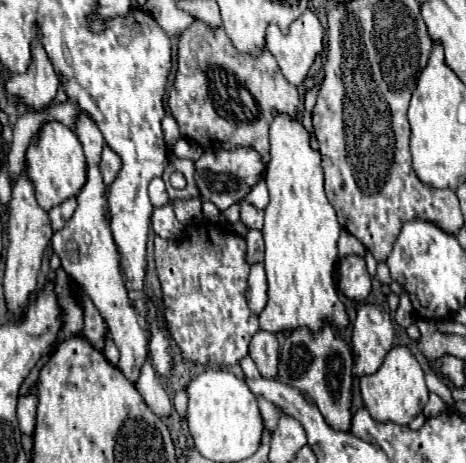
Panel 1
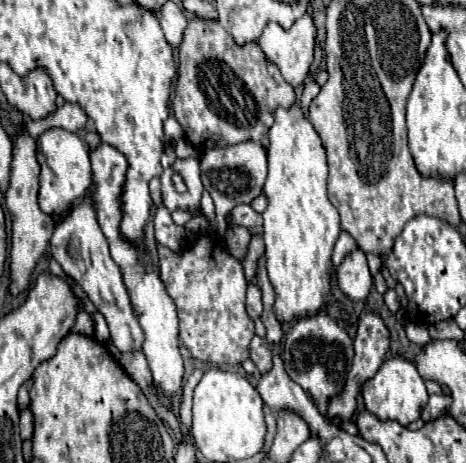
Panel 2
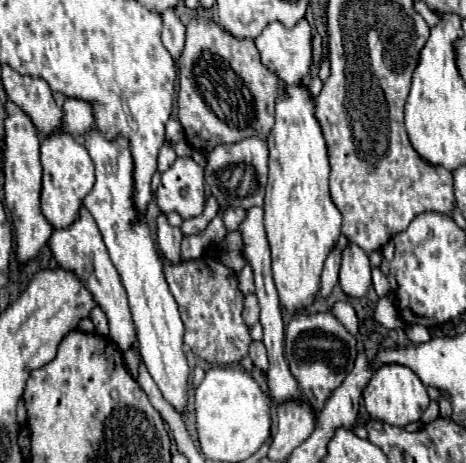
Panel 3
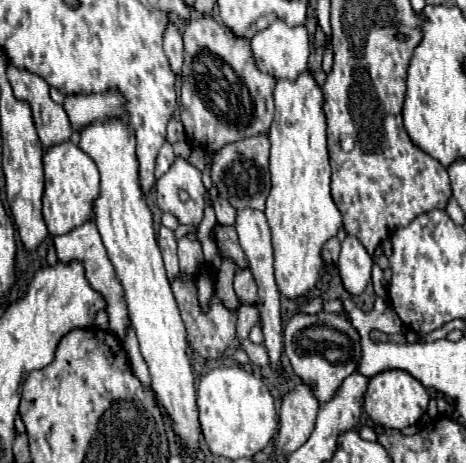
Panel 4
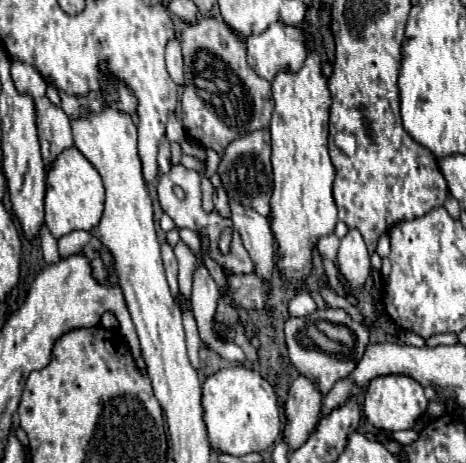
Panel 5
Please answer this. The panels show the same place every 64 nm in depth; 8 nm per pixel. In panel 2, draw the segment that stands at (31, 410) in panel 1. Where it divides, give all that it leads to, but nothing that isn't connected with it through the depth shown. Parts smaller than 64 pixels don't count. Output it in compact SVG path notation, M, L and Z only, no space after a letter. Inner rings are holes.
M24 410L20 414L20 436L22 436L22 440L32 438L32 412L30 410Z

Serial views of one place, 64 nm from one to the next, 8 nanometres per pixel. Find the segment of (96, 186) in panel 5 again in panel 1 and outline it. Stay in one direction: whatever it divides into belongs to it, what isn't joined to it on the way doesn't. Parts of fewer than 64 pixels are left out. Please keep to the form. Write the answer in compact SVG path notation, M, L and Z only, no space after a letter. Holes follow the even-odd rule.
M52 122L42 128L42 134L36 134L32 138L26 150L26 170L30 180L36 186L36 200L40 208L48 212L54 206L60 206L64 200L78 196L78 192L86 184L88 164L86 164L86 156L78 136L70 128L58 122Z

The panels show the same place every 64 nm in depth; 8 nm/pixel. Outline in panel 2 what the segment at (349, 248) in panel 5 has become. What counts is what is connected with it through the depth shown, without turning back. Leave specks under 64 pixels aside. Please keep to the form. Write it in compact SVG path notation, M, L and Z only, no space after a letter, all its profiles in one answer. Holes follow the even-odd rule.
M360 248L352 250L336 272L336 282L340 290L352 300L364 300L372 288L372 274L368 270L366 254Z

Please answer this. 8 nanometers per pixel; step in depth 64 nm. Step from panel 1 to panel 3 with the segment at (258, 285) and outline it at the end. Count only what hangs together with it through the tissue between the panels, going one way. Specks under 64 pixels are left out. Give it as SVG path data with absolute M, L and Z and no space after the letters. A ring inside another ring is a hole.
M252 294L244 300L244 310L242 310L242 318L244 318L244 324L246 326L254 326L258 322L258 314L260 314L260 308L258 308L258 298Z

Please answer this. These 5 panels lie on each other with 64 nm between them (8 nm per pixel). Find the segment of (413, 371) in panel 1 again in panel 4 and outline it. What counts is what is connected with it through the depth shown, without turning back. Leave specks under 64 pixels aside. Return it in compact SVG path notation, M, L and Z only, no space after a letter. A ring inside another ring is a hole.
M388 370L370 378L368 390L364 394L364 410L376 426L402 430L420 420L420 416L428 408L428 400L430 398L426 394L426 388L414 376L402 370Z

